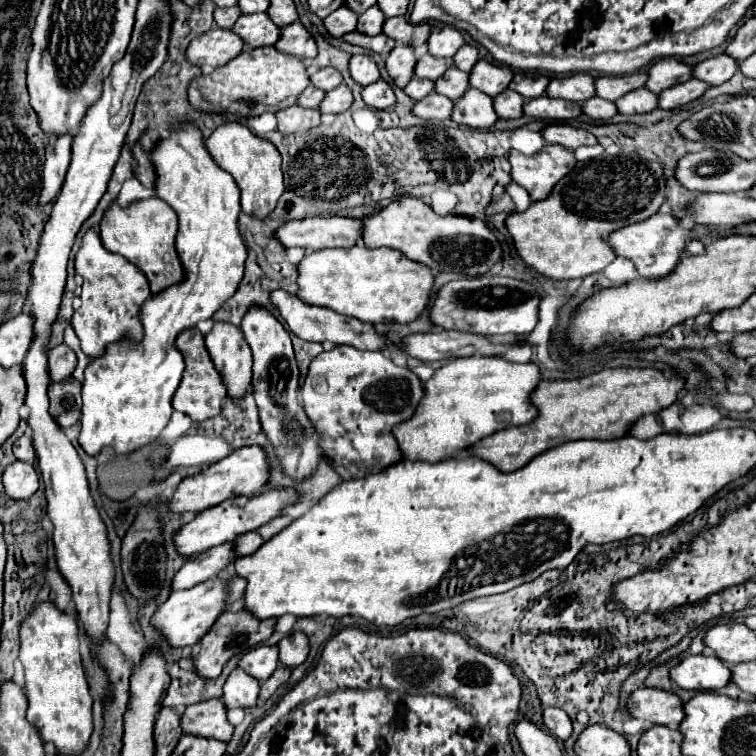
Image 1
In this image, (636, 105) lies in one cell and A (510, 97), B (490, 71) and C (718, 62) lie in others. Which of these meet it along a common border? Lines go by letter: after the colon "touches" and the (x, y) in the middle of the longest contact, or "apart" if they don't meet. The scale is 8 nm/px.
A: apart
B: apart
C: apart

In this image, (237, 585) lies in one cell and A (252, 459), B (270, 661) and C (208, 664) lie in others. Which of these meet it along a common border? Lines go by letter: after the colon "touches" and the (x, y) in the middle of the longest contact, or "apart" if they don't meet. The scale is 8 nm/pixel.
A: apart
B: apart
C: touches (209, 627)

